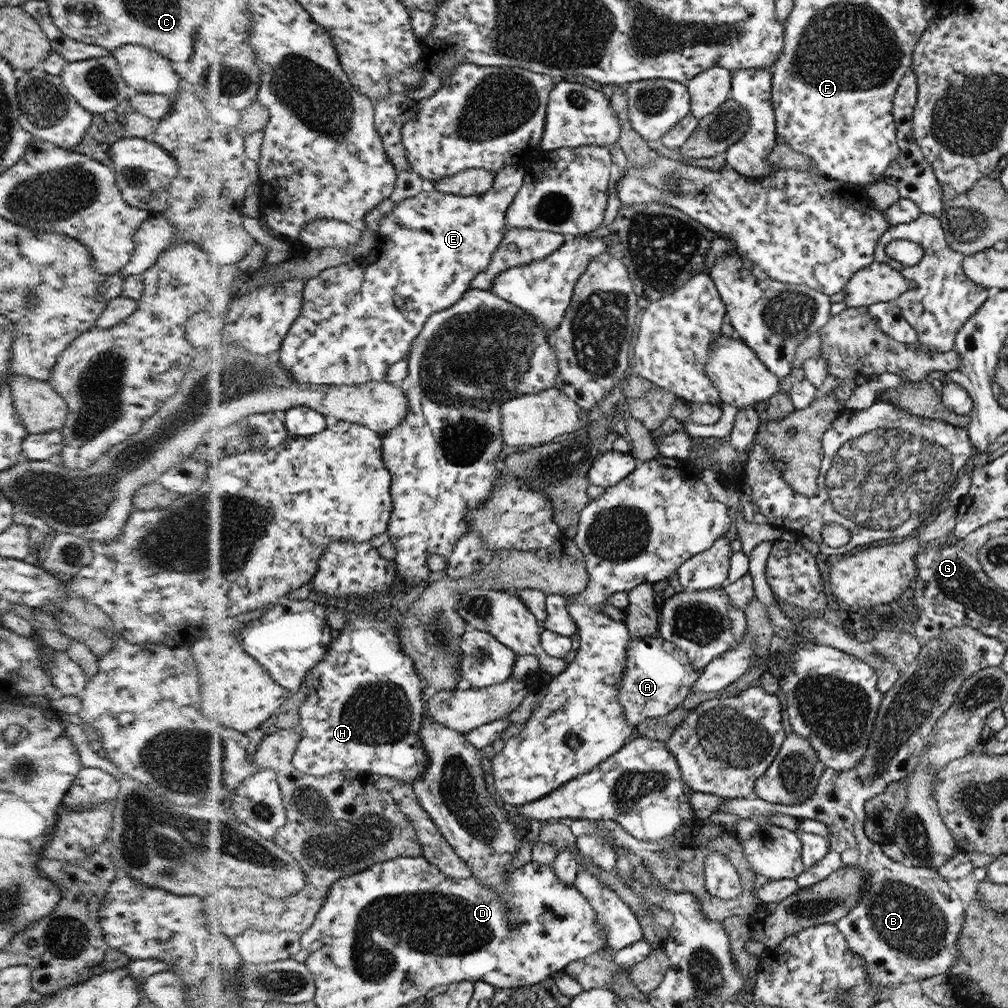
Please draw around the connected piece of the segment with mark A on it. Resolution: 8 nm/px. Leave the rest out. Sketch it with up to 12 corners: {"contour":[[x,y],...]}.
{"contour":[[658,635],[632,638],[618,700],[633,727],[674,710],[701,676]]}

